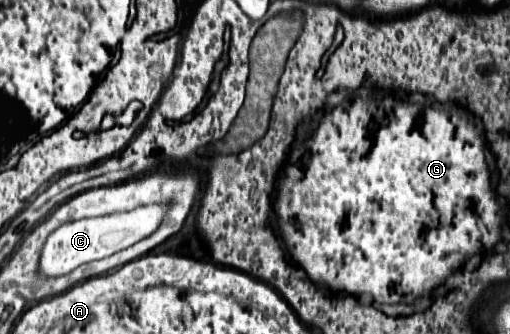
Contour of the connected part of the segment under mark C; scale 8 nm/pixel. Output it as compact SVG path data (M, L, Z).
M151 203L151 205L141 205L135 207L133 211L119 211L103 217L91 217L91 219L79 219L79 221L67 221L61 227L57 227L49 237L45 239L41 247L41 257L39 257L39 279L51 279L51 277L61 277L77 269L81 263L91 263L95 259L103 259L111 253L117 253L121 249L131 247L133 243L149 237L159 229L163 223L171 203Z

